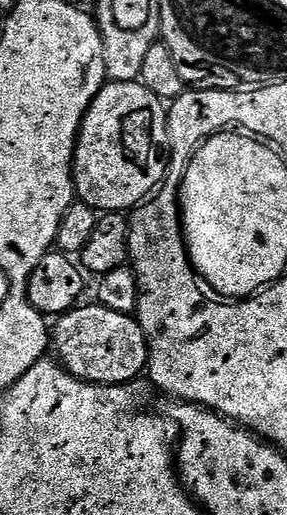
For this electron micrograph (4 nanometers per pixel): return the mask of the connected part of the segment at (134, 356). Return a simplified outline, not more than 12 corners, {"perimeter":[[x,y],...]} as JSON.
{"perimeter":[[79,304],[52,346],[98,386],[141,379],[150,360],[137,317]]}

